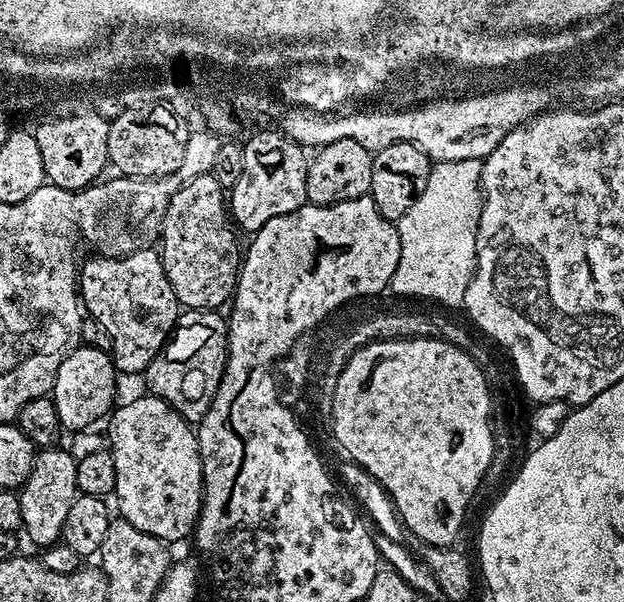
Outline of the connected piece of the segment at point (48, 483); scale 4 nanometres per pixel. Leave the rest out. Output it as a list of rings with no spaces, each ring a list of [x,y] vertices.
[[[51,445],[36,454],[29,477],[17,491],[21,501],[22,534],[27,534],[36,543],[36,548],[52,547],[62,540],[65,517],[79,494],[76,481],[77,460],[69,450]]]

